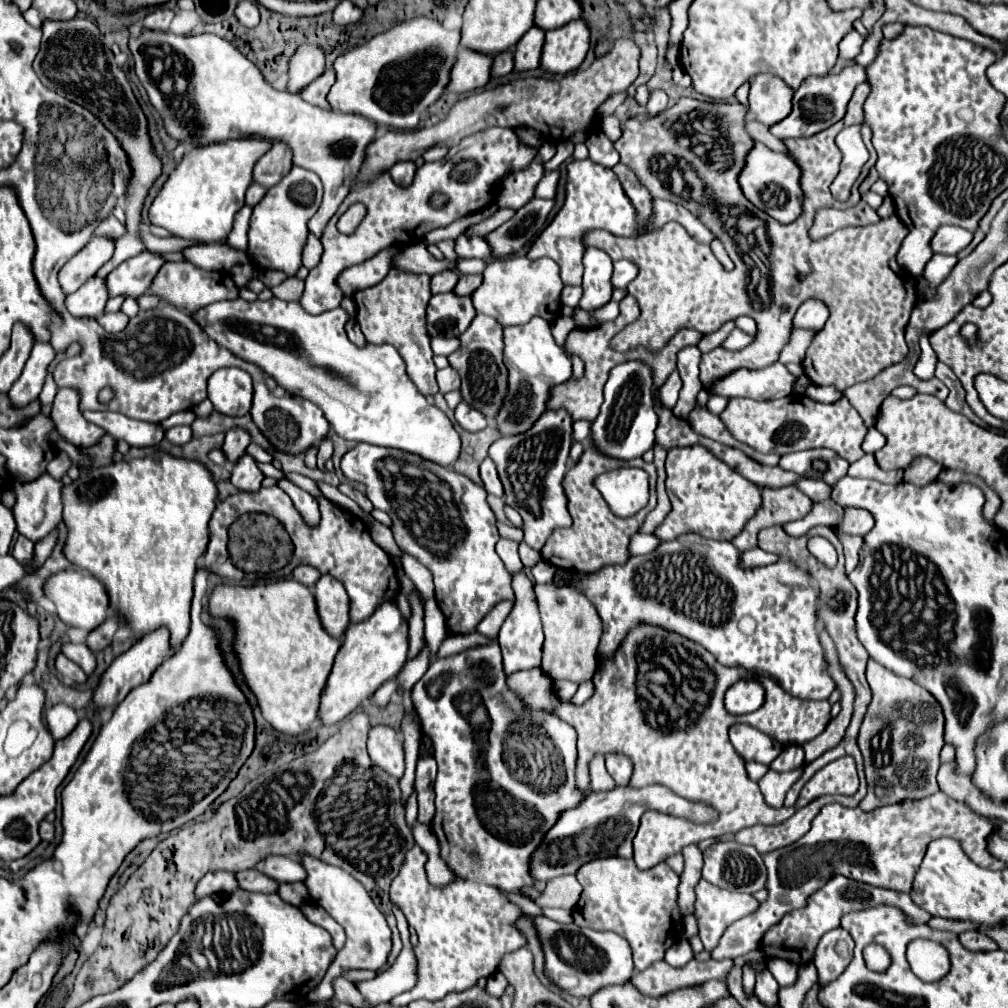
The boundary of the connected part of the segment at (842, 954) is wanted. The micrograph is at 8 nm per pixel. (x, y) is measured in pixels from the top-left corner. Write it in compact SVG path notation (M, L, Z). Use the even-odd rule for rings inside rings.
M834 928L822 936L814 954L814 966L818 968L820 984L836 980L850 964L854 952L854 940L844 928Z

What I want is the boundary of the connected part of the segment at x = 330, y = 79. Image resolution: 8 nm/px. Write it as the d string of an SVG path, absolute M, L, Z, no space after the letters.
M326 68L326 70L324 70L324 74L320 74L320 76L316 78L316 82L308 84L308 88L304 88L304 90L300 92L300 96L302 96L306 102L310 102L310 104L314 104L314 106L320 106L320 108L326 108L326 110L328 110L328 108L330 108L330 104L328 104L326 96L328 96L330 86L334 84L334 80L336 80L334 70L332 70L332 68Z

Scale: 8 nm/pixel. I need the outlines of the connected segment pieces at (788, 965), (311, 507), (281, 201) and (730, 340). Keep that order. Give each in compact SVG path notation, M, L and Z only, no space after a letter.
M768 958L766 968L772 972L772 976L778 980L780 986L790 986L790 984L796 982L798 966L794 962L780 960L780 958Z
M280 480L278 486L292 498L292 502L296 504L296 508L300 510L302 518L308 524L318 524L318 500L314 496L310 496L306 490L298 488L296 484L292 484L290 480Z
M294 166L288 176L284 176L268 194L254 206L250 232L248 232L248 252L256 262L256 270L282 270L288 278L296 276L302 266L302 248L308 236L308 220L316 214L322 202L322 182L320 178Z
M734 328L734 332L726 338L726 342L724 342L722 346L728 348L728 350L742 350L742 348L746 348L748 344L752 344L754 338L756 338L756 336L750 336L750 334L746 334L744 330Z

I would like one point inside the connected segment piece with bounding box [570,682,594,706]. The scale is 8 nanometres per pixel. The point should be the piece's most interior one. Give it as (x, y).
(585, 692)

